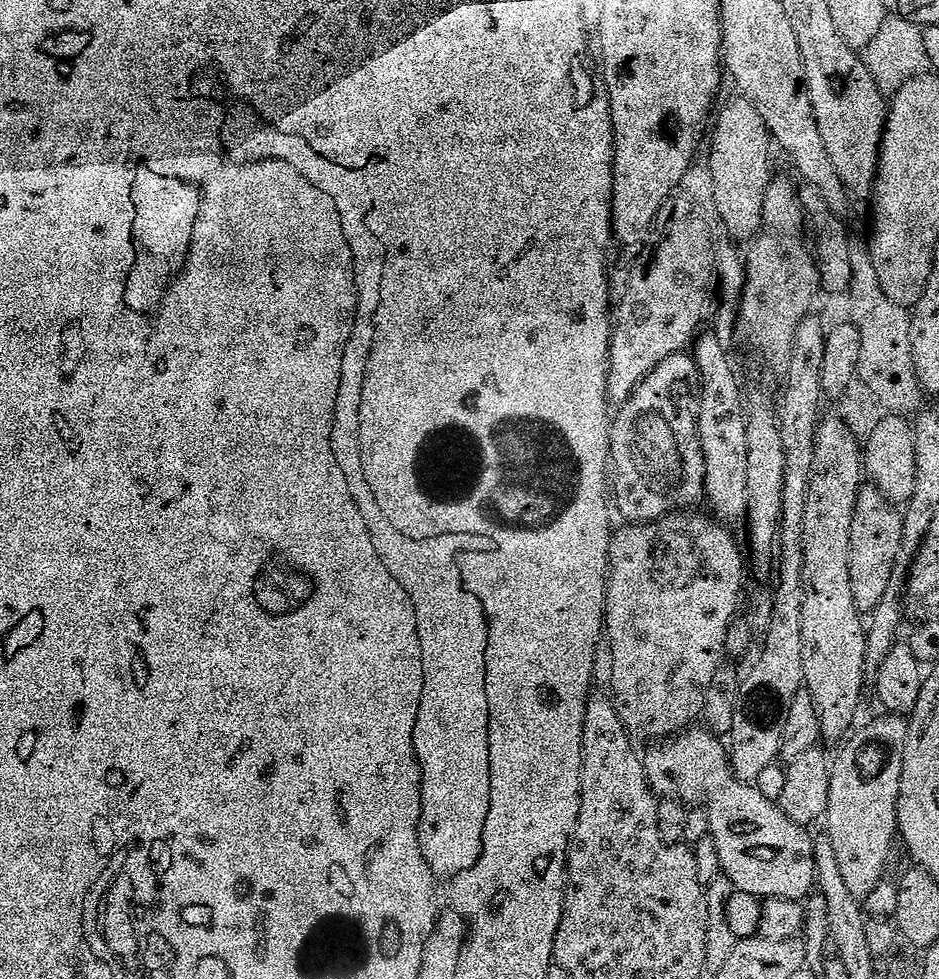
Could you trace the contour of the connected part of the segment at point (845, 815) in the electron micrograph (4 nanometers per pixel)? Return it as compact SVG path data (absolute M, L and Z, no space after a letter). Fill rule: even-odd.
M880 714L865 728L857 727L843 745L845 748L831 761L826 834L834 846L834 855L838 858L847 889L861 902L874 894L874 886L885 879L892 843L898 840L896 807L902 786L908 726L909 721L903 716Z

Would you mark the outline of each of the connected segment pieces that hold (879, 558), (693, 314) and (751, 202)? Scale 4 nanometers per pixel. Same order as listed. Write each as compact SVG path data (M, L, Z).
M861 487L854 510L854 526L850 530L850 590L854 590L854 606L858 606L861 614L871 614L878 602L882 602L886 586L890 586L890 574L894 574L894 566L900 556L903 525L903 515L876 487Z
M677 199L668 216L668 233L656 248L656 257L648 264L644 276L633 275L628 289L614 312L612 329L612 354L610 357L610 400L613 405L626 403L638 390L641 382L666 358L687 353L701 335L703 324L711 325L716 315L714 281L718 276L718 248L712 241L712 232L704 216L688 200Z
M737 96L736 99L730 101L723 109L722 108L723 106L719 109L714 122L713 130L716 124L714 136L712 138L711 135L710 138L710 144L712 140L712 150L710 152L710 172L712 174L712 182L714 184L714 198L716 200L716 208L718 210L718 214L722 218L722 222L726 226L729 234L738 240L745 240L745 242L748 242L751 241L757 235L757 233L760 232L762 218L764 217L766 190L769 189L769 182L771 182L774 175L774 169L772 169L772 148L774 152L774 141L772 136L769 134L769 128L766 126L766 122L764 122L762 114L758 112L757 108L754 107L751 101L749 101L749 99L746 97Z

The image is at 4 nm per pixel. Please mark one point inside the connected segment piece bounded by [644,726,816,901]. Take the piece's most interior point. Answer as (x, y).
(765, 854)

